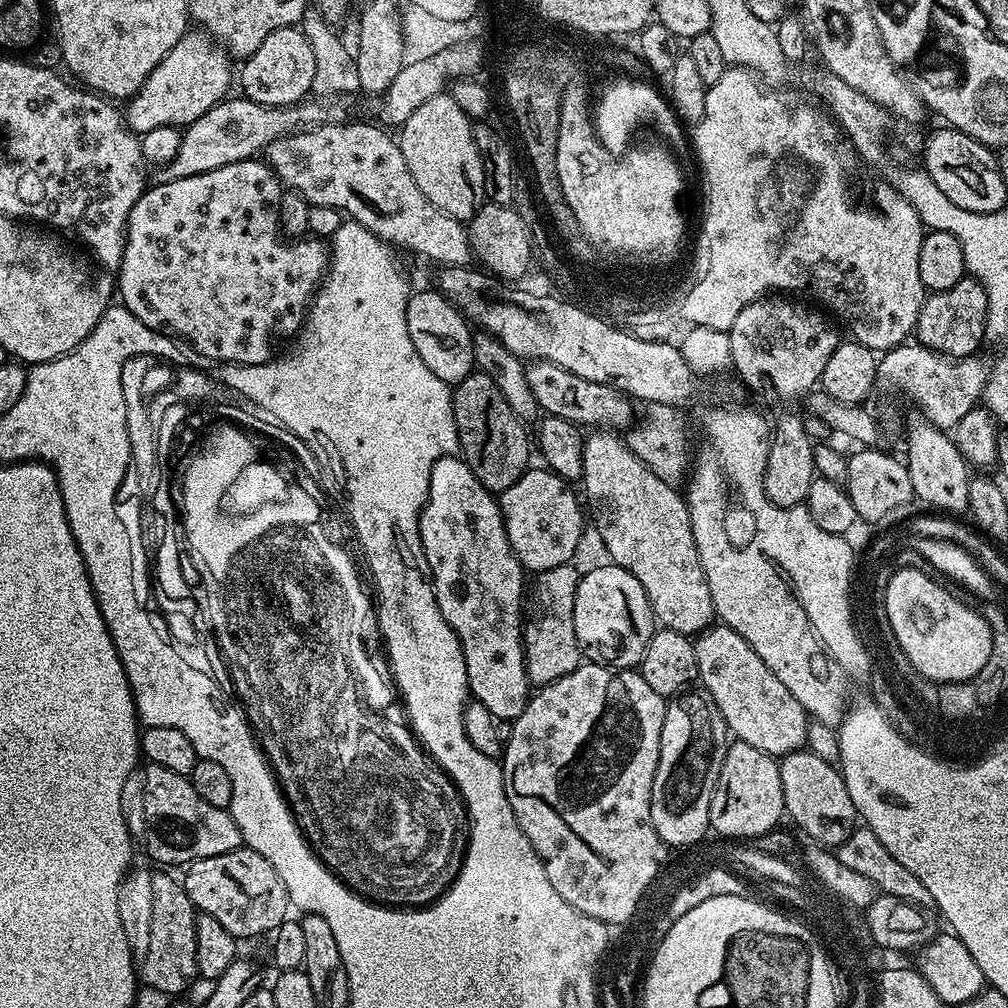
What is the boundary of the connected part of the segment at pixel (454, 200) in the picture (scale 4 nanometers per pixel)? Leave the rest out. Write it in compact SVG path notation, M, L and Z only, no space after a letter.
M451 94L426 98L426 102L415 108L410 118L398 128L402 158L406 158L406 166L410 166L414 182L418 182L418 190L422 190L438 210L461 222L471 220L486 200L484 159L478 154L473 131L473 121L469 120L462 106L454 102Z

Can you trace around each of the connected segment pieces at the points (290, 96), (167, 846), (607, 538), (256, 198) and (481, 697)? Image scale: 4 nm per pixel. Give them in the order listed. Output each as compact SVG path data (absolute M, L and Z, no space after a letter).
M293 26L274 30L254 54L243 61L238 72L238 88L247 99L265 104L266 106L278 106L287 108L293 104L301 103L312 92L314 82L314 50L310 48L310 42L306 34L299 27Z
M145 763L138 774L133 775L126 794L120 799L120 805L124 811L128 833L139 847L141 844L157 860L157 865L187 866L198 858L214 858L214 854L226 854L241 847L240 831L229 809L210 806L210 802L206 802L206 798L202 798L198 790L194 790L189 777L174 774L174 770L166 770L157 764Z
M596 430L593 433L592 437L589 435L584 441L582 496L591 523L592 520L596 523L596 532L608 551L607 559L618 567L625 568L630 574L634 574L634 578L638 578L638 582L642 582L642 590L646 590L652 615L663 627L672 628L689 638L695 637L705 628L713 627L716 611L702 562L698 558L698 546L694 542L694 530L685 497L652 473L615 431Z
M260 158L234 162L222 166L218 170L194 174L190 178L178 178L174 182L153 183L151 186L145 187L143 195L134 204L134 210L130 210L128 231L124 237L124 253L118 269L118 275L120 275L120 280L118 276L119 303L128 308L130 314L134 314L134 318L146 322L146 326L150 326L150 330L162 332L185 345L193 344L202 355L209 356L210 359L216 360L215 362L264 364L273 355L272 331L299 333L307 317L308 306L312 303L312 297L315 296L324 277L328 275L330 267L330 248L323 239L296 238L289 242L282 235L280 227L281 195L280 179L276 177L272 167Z
M459 455L443 456L430 474L428 501L420 511L420 537L426 562L432 571L436 605L454 630L466 658L466 678L471 699L482 702L499 720L514 721L528 704L530 685L524 665L522 601L526 596L526 570L506 538L499 499L489 492Z

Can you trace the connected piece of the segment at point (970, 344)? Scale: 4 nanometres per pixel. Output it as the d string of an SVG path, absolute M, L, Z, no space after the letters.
M965 274L961 280L954 282L954 286L950 286L950 290L925 295L914 336L922 346L957 360L981 351L979 348L985 343L985 330L986 290L977 280Z

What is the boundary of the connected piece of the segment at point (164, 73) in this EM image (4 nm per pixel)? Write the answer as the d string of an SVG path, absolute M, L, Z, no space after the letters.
M189 30L184 33L184 37L166 54L166 58L158 64L146 78L146 82L127 101L126 123L133 132L143 134L150 130L158 130L158 126L170 126L171 128L183 129L189 124L193 124L206 110L210 110L221 100L229 95L228 87L234 84L233 61L227 51L217 44L207 32L203 30Z

